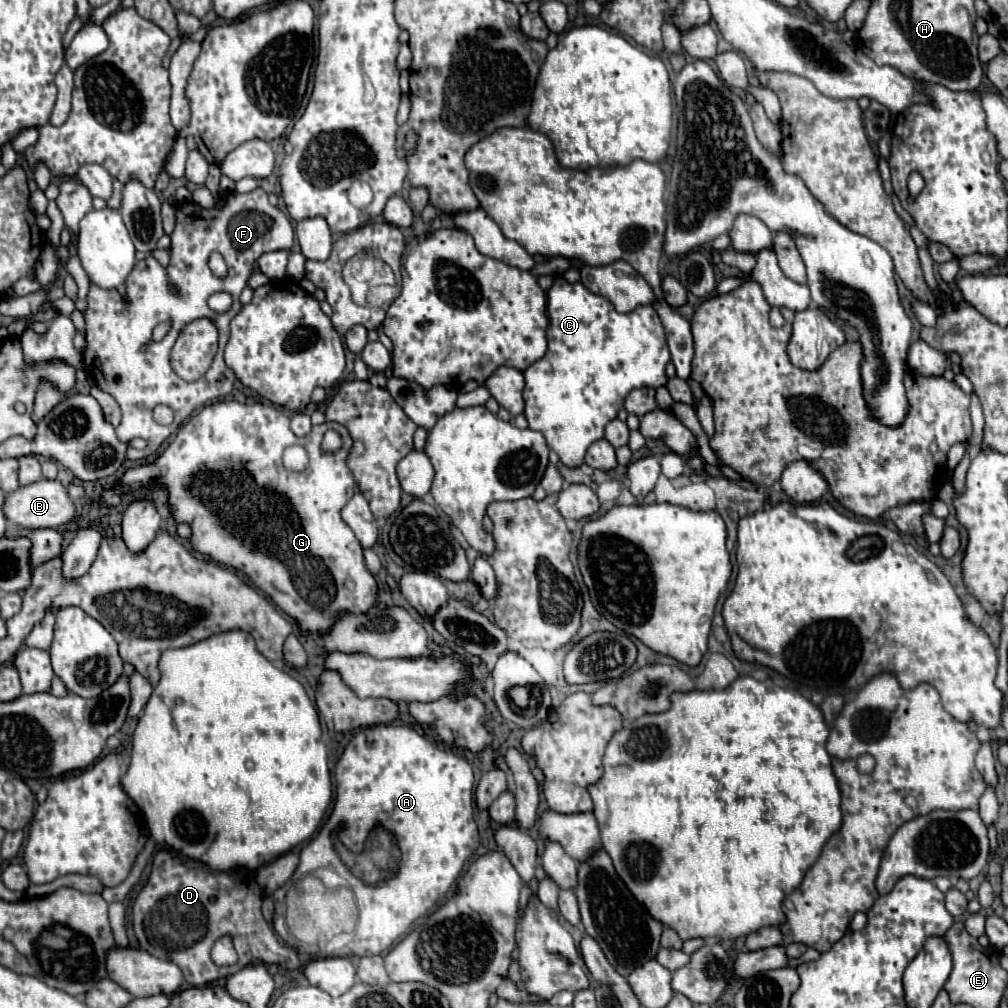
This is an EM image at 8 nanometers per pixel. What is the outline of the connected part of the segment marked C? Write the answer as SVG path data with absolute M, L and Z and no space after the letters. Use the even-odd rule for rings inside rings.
M557 277L551 285L551 289L547 291L547 317L549 317L549 327L547 327L547 341L549 341L549 347L547 347L547 353L535 361L533 365L529 365L525 371L523 371L523 377L525 377L525 389L523 389L523 399L525 399L525 417L527 417L527 423L529 423L529 429L533 431L539 431L545 435L547 439L547 445L551 451L555 451L561 459L563 465L567 467L579 467L585 463L585 453L589 449L589 445L593 441L599 441L605 437L605 425L609 421L613 421L617 417L617 411L623 407L623 401L627 397L629 391L633 389L639 389L639 387L663 387L667 383L667 377L665 377L665 365L671 361L669 357L669 349L667 349L667 343L665 343L665 333L663 333L663 325L661 325L661 319L659 315L655 313L655 309L651 305L645 305L645 307L637 307L633 309L631 313L617 313L613 309L613 305L609 303L609 299L601 297L601 295L595 295L591 293L583 283L567 283L563 277Z

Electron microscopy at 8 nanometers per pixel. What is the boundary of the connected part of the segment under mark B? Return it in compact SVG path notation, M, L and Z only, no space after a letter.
M41 479L35 481L33 485L25 485L19 487L17 491L9 493L5 497L5 505L3 505L3 513L7 517L7 521L25 527L25 529L43 529L43 527L59 527L69 523L75 517L75 505L67 495L67 489L59 483L59 481L49 481L49 479Z

